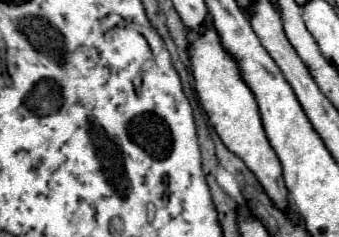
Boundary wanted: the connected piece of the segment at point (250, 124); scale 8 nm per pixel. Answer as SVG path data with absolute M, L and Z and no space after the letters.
M206 19L206 25L208 25L206 33L198 35L190 43L190 49L188 49L190 59L192 59L192 73L196 79L198 99L200 99L200 103L208 115L210 125L220 135L222 143L234 155L238 155L246 163L246 167L256 175L256 179L264 187L264 191L270 197L270 201L274 203L274 207L288 213L290 201L288 201L288 189L286 189L284 179L282 179L282 165L280 165L278 155L270 147L268 137L264 133L256 99L254 99L252 91L248 89L248 85L242 81L240 71L236 67L236 61L222 49L218 33L214 31L210 19Z

